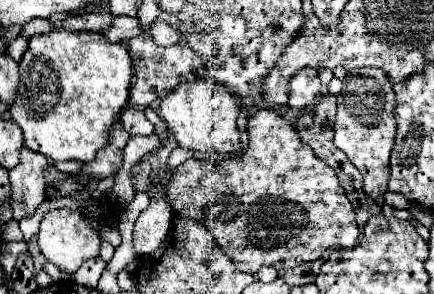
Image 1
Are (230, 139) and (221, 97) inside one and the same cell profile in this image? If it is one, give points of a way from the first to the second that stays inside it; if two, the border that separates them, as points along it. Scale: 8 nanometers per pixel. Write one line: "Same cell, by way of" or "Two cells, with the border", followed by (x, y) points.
Same cell, by way of (228, 123), (225, 102)

